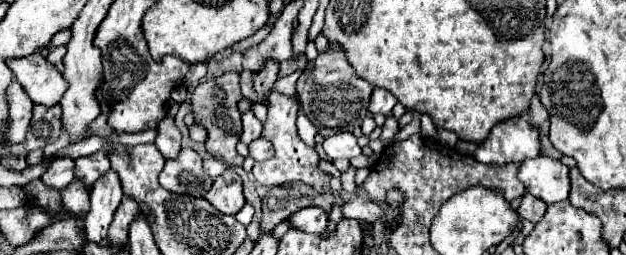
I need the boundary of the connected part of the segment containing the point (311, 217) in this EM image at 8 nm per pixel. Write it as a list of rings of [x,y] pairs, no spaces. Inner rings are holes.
[[[311,206],[297,210],[287,218],[287,222],[291,222],[291,228],[295,230],[303,230],[307,234],[321,234],[327,228],[327,214],[321,208]]]

